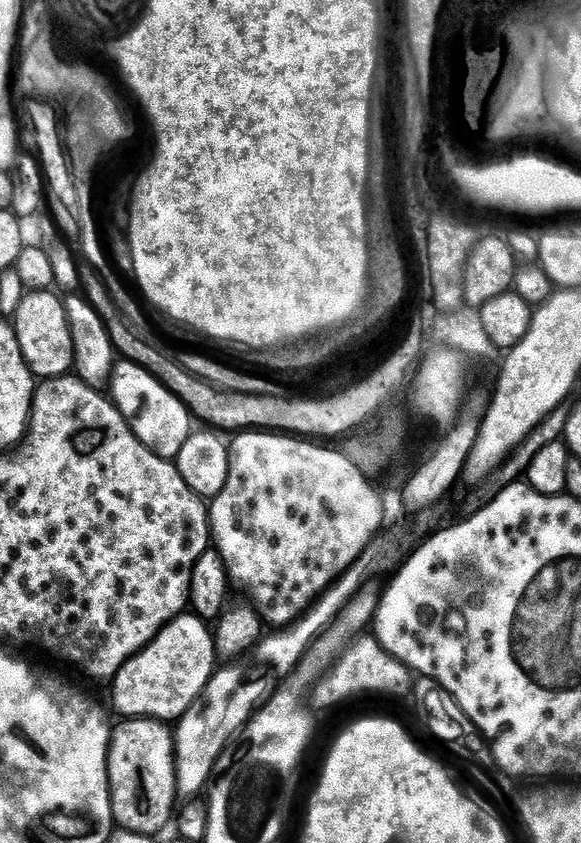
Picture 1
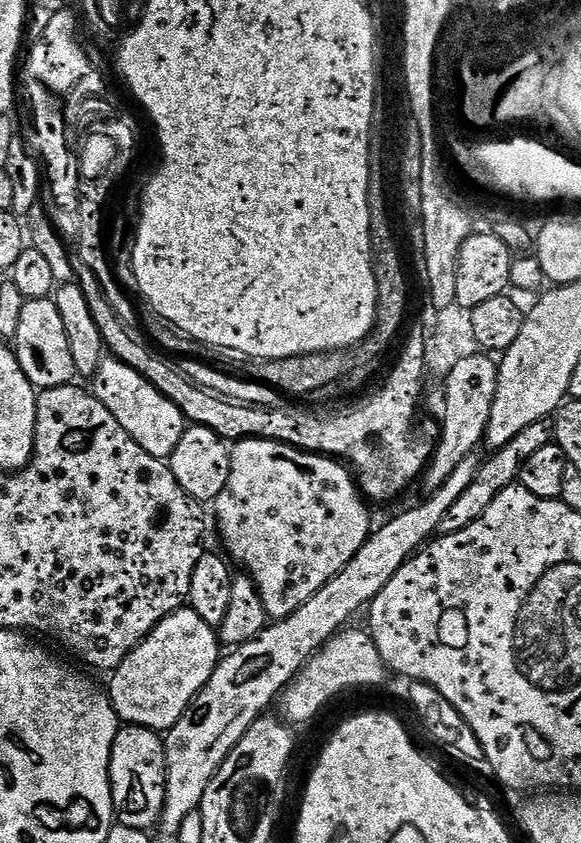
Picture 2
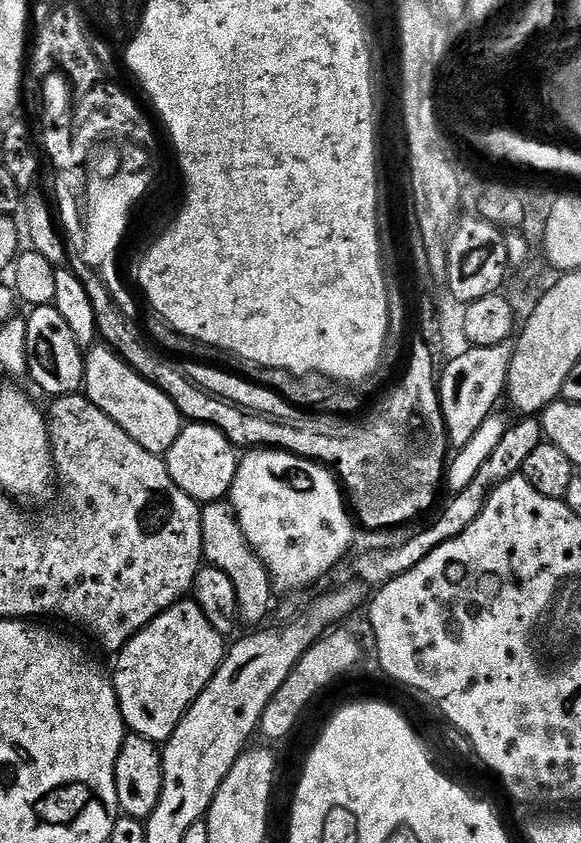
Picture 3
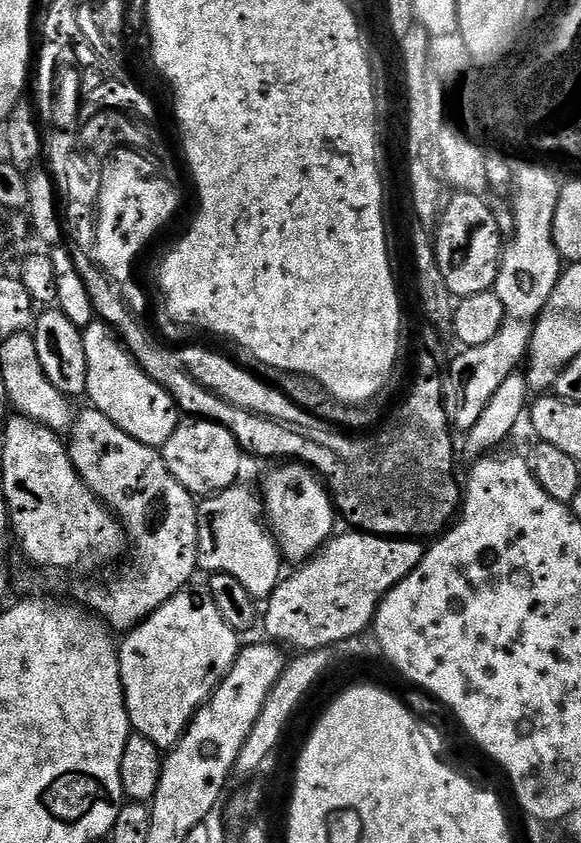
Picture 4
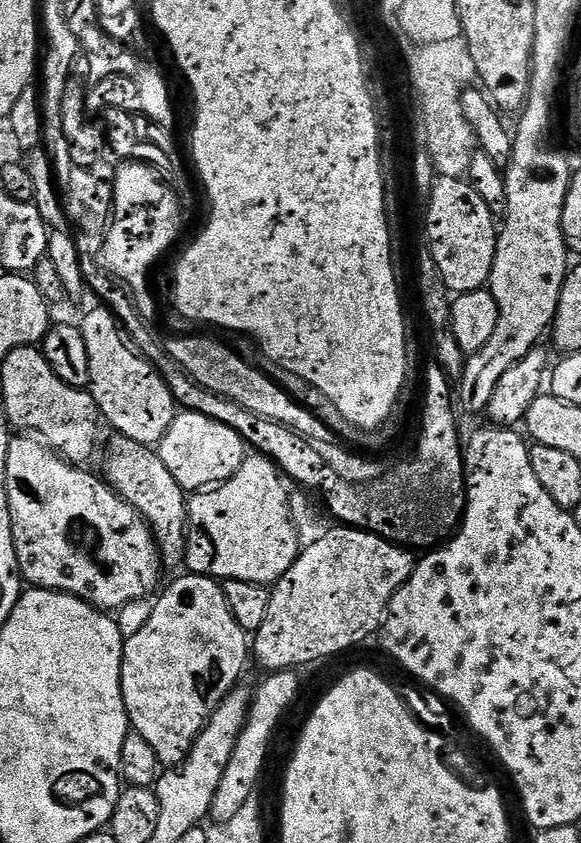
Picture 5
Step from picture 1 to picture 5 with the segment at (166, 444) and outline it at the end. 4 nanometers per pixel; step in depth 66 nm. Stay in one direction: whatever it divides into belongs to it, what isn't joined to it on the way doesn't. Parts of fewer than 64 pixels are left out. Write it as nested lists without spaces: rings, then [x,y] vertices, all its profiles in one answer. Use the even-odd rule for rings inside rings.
[[[103,306],[95,307],[96,308],[90,309],[89,312],[85,314],[84,321],[79,321],[78,327],[82,334],[82,338],[85,339],[86,353],[89,359],[89,385],[91,394],[96,400],[96,407],[100,409],[101,417],[103,417],[106,421],[107,427],[109,424],[114,431],[121,432],[121,434],[124,435],[121,437],[123,437],[125,441],[134,444],[143,444],[145,446],[159,445],[160,439],[162,439],[162,437],[166,434],[166,430],[170,430],[170,426],[174,422],[174,418],[176,417],[176,413],[178,411],[178,405],[172,396],[172,391],[166,386],[166,382],[162,377],[160,377],[160,373],[157,372],[156,369],[153,368],[152,365],[149,364],[148,361],[145,360],[144,357],[136,351],[135,347],[133,347],[133,345],[126,339],[125,333],[120,327],[120,322],[112,315],[112,311]]]

